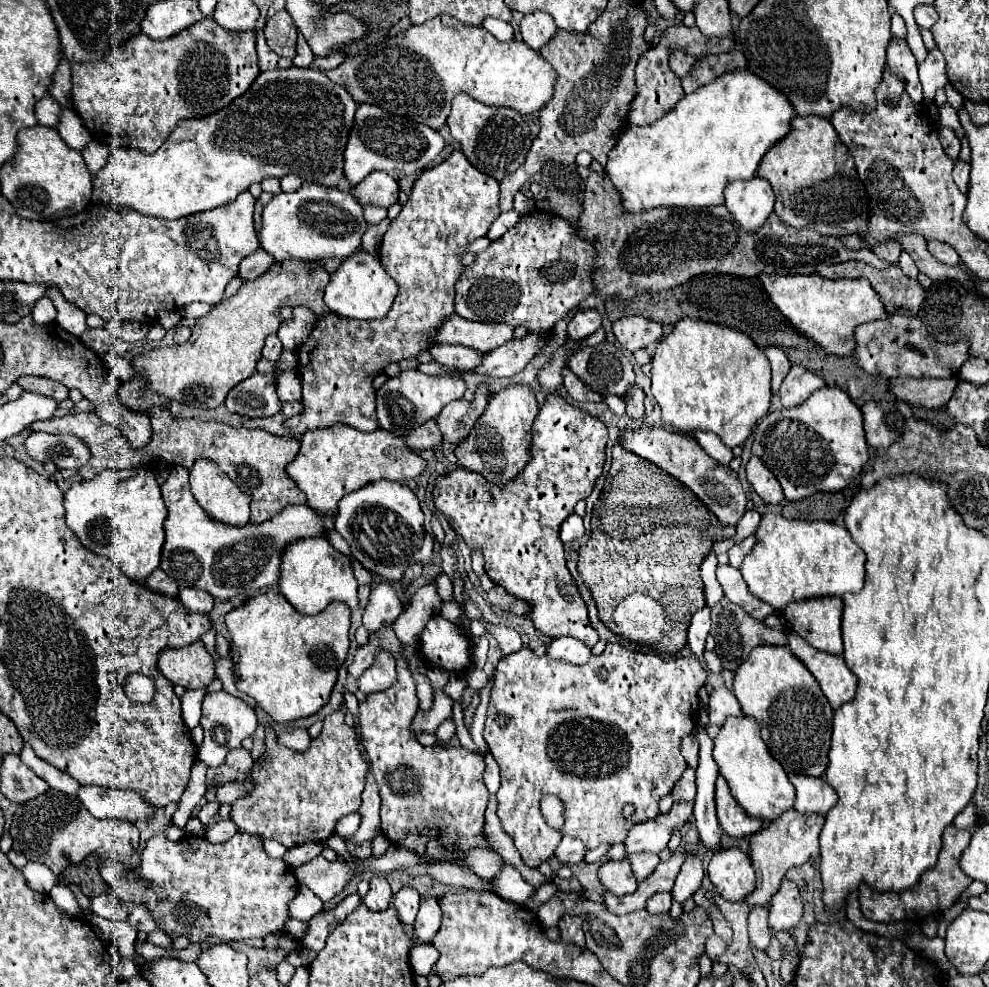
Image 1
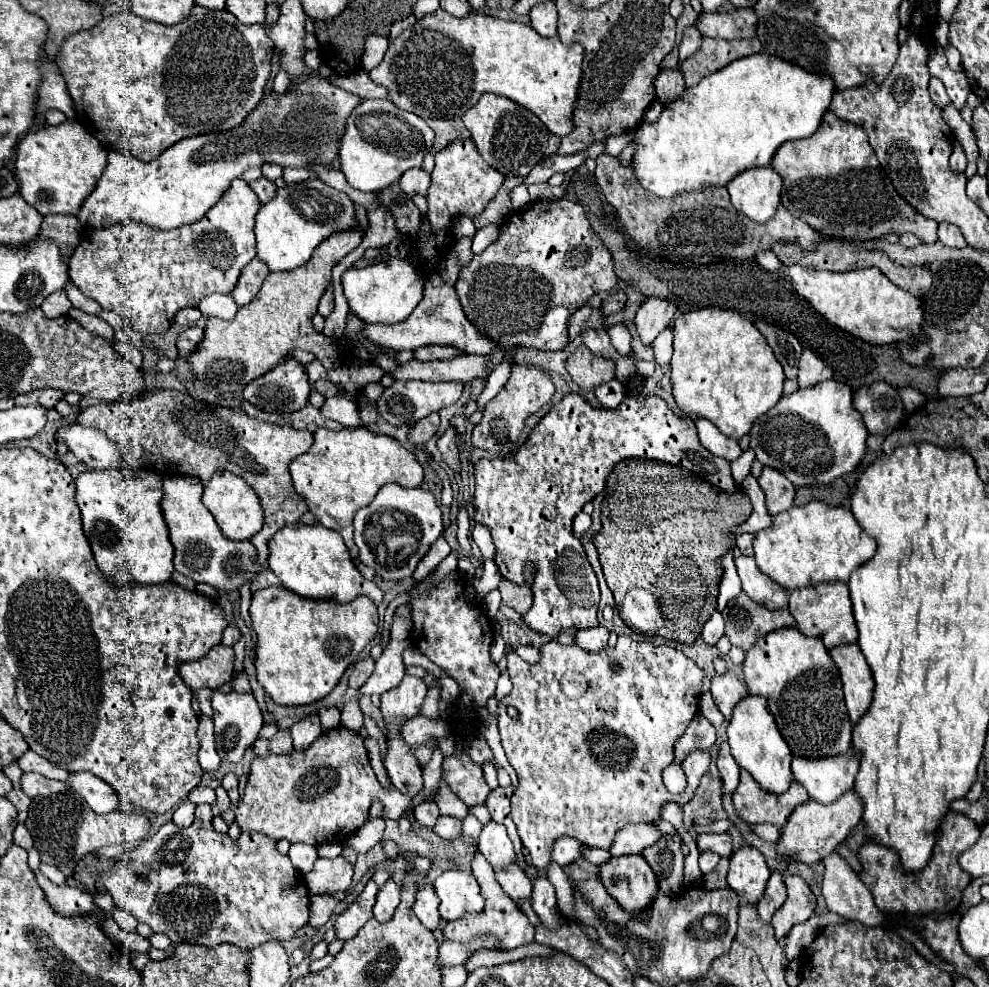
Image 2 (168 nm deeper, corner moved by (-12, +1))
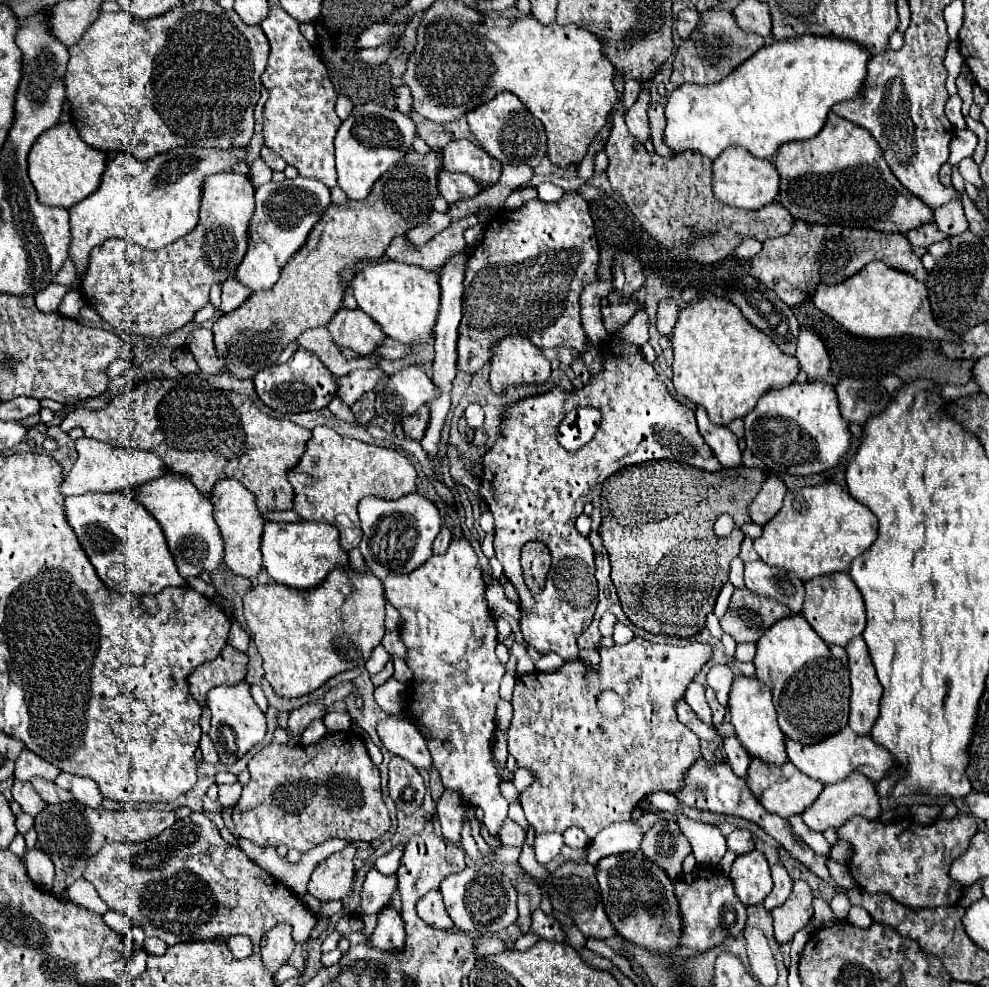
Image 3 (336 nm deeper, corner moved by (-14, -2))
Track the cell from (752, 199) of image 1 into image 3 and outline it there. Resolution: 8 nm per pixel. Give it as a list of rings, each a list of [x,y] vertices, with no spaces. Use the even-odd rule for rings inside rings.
[[[726,149],[726,153],[714,159],[712,169],[714,169],[714,195],[726,205],[734,205],[746,211],[758,211],[770,205],[778,195],[780,175],[774,169],[774,165],[770,161],[762,161],[746,153],[744,149]]]

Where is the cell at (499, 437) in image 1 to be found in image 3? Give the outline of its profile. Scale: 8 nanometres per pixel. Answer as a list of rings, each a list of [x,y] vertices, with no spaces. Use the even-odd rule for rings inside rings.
[[[506,337],[494,345],[490,385],[502,397],[508,389],[522,385],[542,385],[550,379],[550,361],[524,337]]]

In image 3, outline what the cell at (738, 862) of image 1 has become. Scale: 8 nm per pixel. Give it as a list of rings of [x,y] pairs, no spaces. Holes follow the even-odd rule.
[[[754,849],[746,855],[738,855],[730,871],[730,881],[744,905],[760,905],[772,889],[770,867],[762,851]]]

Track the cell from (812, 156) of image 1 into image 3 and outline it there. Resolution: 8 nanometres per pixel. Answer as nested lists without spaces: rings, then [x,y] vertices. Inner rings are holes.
[[[834,113],[828,115],[824,129],[808,141],[792,141],[782,145],[774,157],[780,173],[780,203],[792,217],[816,225],[840,225],[850,229],[874,229],[882,233],[908,233],[926,223],[934,223],[934,213],[918,197],[914,197],[890,171],[882,151],[868,129],[858,127]]]

